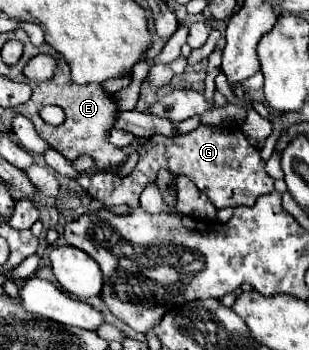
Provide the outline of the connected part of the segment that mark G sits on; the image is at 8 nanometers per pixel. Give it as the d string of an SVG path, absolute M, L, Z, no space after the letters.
M199 125L195 131L177 137L155 135L139 149L141 159L127 177L117 177L111 171L99 171L91 175L91 197L103 205L127 205L139 207L139 195L147 183L155 181L157 169L171 169L173 175L187 175L201 191L207 193L217 209L255 205L257 197L273 191L273 177L265 171L261 151L253 147L241 129L221 129L213 125Z

